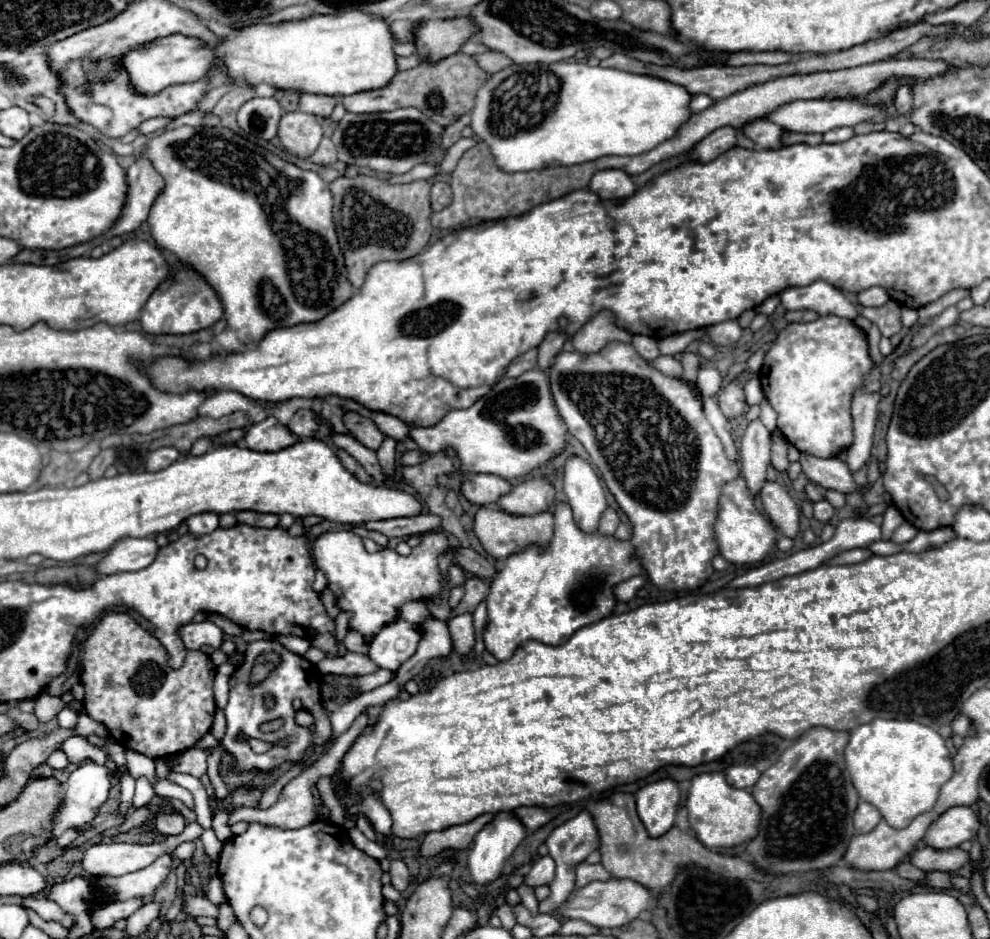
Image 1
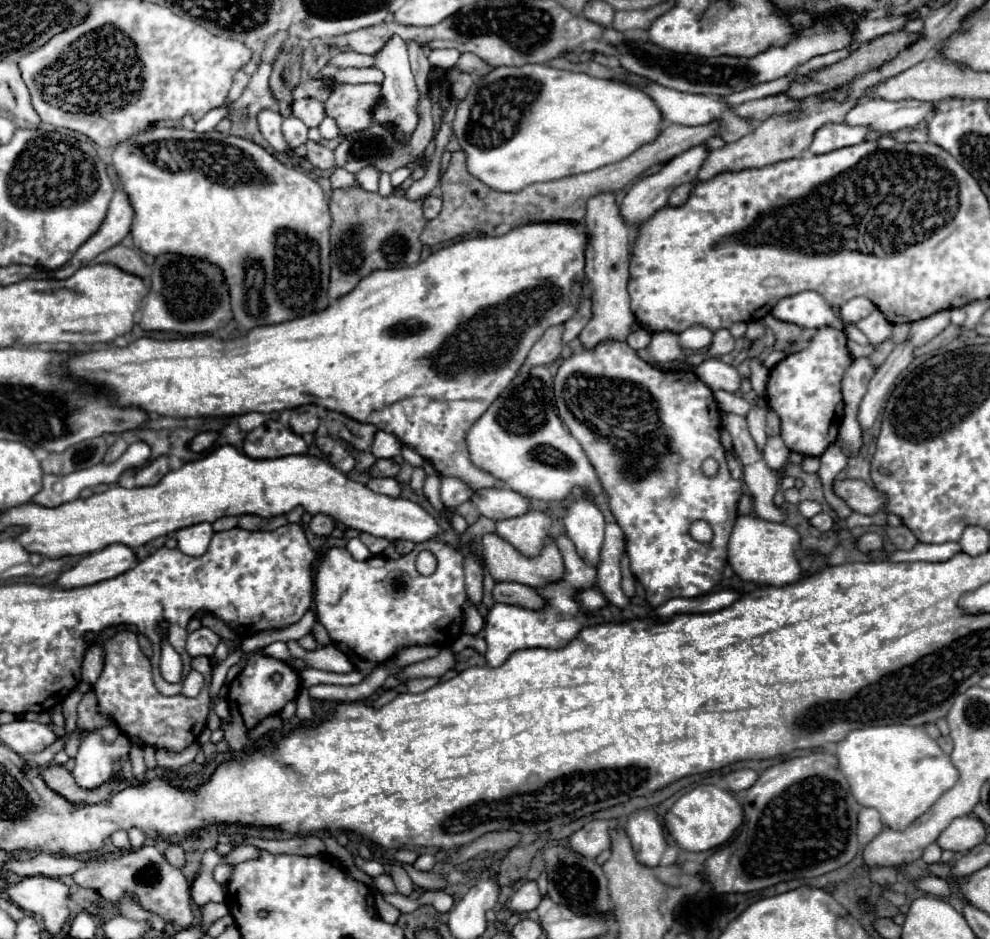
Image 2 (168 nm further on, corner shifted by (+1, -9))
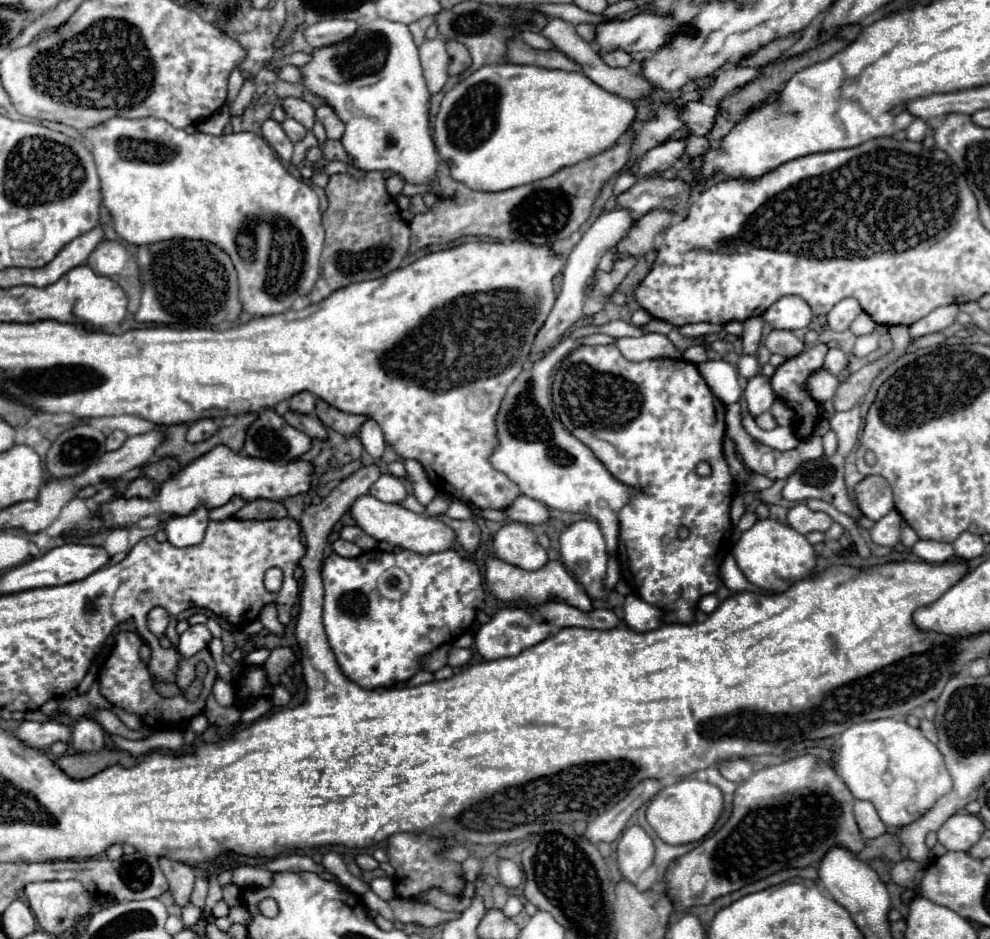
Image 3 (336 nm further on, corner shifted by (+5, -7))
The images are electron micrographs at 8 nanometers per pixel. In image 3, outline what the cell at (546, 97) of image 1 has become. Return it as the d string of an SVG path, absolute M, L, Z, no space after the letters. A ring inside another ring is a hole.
M497 63L497 65L485 65L479 71L475 71L471 77L459 81L451 91L445 93L443 101L441 101L441 109L435 117L435 145L441 153L441 157L445 161L449 161L451 165L451 175L453 179L465 183L469 189L475 191L505 191L509 187L519 187L525 183L533 183L537 179L545 179L553 173L557 173L561 167L569 167L573 163L581 163L585 159L591 159L593 155L599 155L601 151L607 151L609 147L613 147L613 143L617 143L621 139L621 135L625 135L633 121L637 117L637 107L633 101L629 99L621 99L619 95L613 95L605 89L601 89L597 83L593 83L587 75L583 73L567 73L567 71L559 71L559 69L543 69L543 67L535 67L535 65L515 65L515 63Z

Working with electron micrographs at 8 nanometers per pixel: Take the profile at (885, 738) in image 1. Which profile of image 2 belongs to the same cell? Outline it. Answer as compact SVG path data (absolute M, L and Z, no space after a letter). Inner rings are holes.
M873 725L855 729L837 743L835 755L839 769L847 777L853 797L861 805L873 807L859 811L857 835L861 845L867 845L879 835L881 821L885 827L903 831L917 817L929 811L929 807L957 781L957 769L949 761L949 755L941 751L937 741L931 739L923 727L903 727L907 725ZM875 809L881 813L881 821Z

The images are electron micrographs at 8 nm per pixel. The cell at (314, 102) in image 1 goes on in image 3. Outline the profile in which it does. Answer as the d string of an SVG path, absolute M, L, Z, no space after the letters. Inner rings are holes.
M287 97L283 101L283 109L285 109L287 117L293 117L301 125L305 125L307 129L313 127L313 123L315 123L315 109L307 101L297 99L297 97Z

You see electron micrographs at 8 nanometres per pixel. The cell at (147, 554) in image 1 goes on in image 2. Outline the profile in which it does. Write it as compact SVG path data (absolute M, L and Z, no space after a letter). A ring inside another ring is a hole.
M109 545L101 551L81 557L73 567L59 573L55 585L63 589L87 587L105 579L113 579L125 569L131 569L137 563L135 553L127 545Z

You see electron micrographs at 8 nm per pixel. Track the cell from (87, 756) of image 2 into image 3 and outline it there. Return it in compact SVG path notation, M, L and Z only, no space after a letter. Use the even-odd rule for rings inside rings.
M83 717L73 725L73 735L71 735L71 745L77 753L91 753L91 751L101 751L105 747L105 735L101 725L91 719Z

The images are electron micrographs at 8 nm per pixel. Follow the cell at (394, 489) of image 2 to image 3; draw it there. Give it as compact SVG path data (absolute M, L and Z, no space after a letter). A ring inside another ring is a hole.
M389 473L381 475L381 477L371 485L369 493L371 493L375 499L383 501L383 503L401 503L401 501L407 497L407 491L405 491L403 481L401 481L399 477L395 477L395 475L389 475Z

